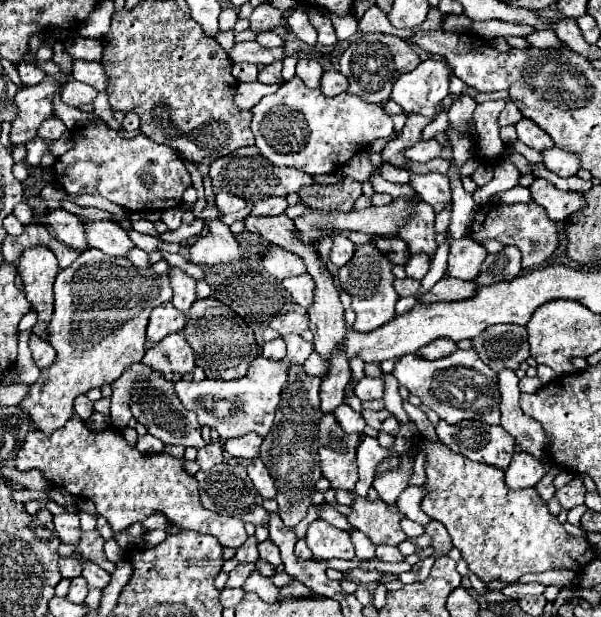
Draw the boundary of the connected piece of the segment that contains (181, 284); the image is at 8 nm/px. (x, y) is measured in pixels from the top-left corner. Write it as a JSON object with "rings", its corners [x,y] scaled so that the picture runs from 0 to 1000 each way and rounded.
{"rings":[[[280,431],[280,451],[286,460],[286,473],[290,473],[286,493],[300,506],[309,506],[326,486],[326,454],[313,447],[303,434],[293,434],[293,431]]]}

